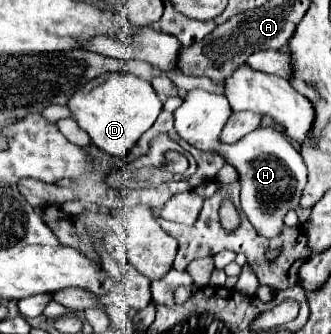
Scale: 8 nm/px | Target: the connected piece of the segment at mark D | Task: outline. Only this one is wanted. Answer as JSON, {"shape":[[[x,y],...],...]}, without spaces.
{"shape":[[[105,73],[95,81],[89,81],[81,91],[69,99],[71,117],[83,131],[89,133],[91,143],[109,155],[125,155],[137,139],[155,123],[163,103],[155,95],[149,81],[129,73]]]}

